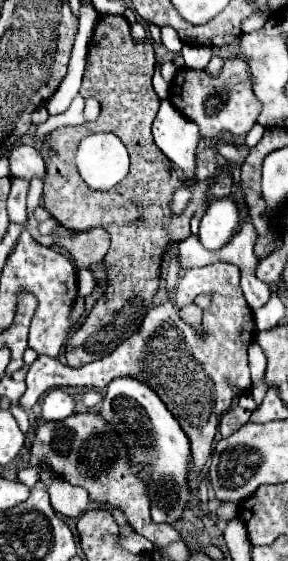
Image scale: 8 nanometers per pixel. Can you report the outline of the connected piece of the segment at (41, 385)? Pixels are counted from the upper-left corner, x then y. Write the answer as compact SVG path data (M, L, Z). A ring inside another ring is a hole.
M216 262L204 268L188 268L174 292L174 300L150 308L138 332L98 362L70 368L56 358L38 356L26 374L28 388L18 404L28 410L34 408L38 398L52 388L84 386L104 390L116 376L136 376L164 400L172 416L180 422L180 428L184 428L184 434L190 440L190 468L192 472L202 474L212 454L218 416L230 408L234 396L240 396L252 384L248 368L248 344L254 338L254 322L252 310L248 308L240 288L240 270L232 264ZM202 292L210 292L214 300L204 310L204 334L196 334L180 320L176 306L190 304Z

